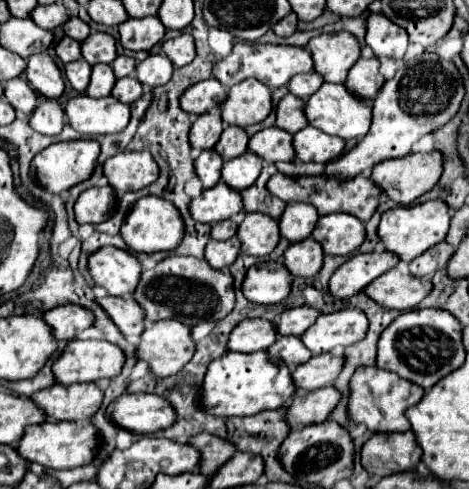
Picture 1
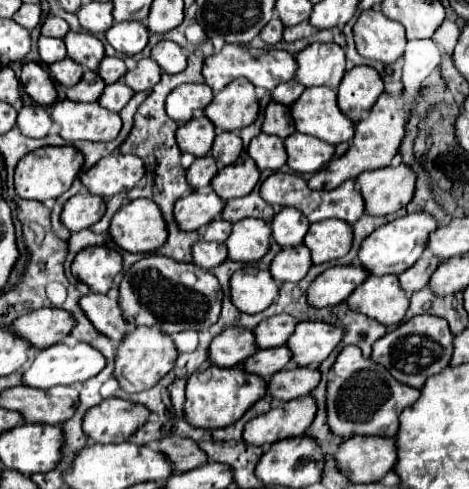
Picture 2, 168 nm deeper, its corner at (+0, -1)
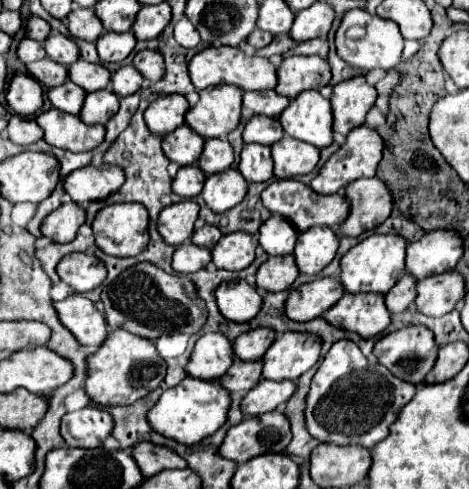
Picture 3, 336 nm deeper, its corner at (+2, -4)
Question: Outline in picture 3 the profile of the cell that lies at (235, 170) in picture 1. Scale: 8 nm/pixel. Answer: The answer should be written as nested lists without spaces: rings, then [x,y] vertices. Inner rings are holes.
[[[228,169],[224,173],[206,177],[202,197],[212,211],[224,213],[238,205],[244,199],[246,191],[248,191],[246,179],[236,169]]]

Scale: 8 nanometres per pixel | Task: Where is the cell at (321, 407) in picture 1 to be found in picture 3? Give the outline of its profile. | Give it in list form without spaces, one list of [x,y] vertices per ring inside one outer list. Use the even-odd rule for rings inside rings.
[[[270,411],[260,417],[244,417],[240,425],[230,427],[218,453],[224,459],[244,463],[264,453],[286,453],[290,439],[290,423],[284,413]]]

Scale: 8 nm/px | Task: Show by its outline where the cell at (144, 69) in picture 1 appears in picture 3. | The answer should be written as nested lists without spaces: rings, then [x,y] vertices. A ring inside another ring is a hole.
[[[126,65],[112,73],[112,91],[118,97],[128,97],[142,87],[142,81],[144,81],[142,75],[132,65]]]

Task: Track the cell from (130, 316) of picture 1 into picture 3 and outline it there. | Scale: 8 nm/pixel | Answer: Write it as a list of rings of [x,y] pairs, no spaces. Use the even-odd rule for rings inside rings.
[[[70,295],[64,301],[52,303],[60,323],[80,341],[82,347],[98,347],[108,335],[104,315],[84,295]]]

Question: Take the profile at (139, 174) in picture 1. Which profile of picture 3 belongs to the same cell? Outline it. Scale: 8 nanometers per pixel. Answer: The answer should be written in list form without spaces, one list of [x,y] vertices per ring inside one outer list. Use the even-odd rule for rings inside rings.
[[[86,165],[64,177],[64,191],[78,205],[90,201],[104,201],[116,193],[124,183],[124,171],[116,165]]]

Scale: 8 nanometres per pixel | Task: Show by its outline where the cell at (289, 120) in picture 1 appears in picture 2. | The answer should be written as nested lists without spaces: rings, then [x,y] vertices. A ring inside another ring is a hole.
[[[270,102],[264,112],[262,132],[274,134],[280,138],[288,138],[294,132],[294,122],[290,122],[290,106],[282,106],[280,102]]]

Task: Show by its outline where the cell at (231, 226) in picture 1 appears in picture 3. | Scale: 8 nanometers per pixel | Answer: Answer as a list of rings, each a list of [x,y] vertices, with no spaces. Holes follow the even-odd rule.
[[[206,223],[206,225],[202,225],[200,229],[194,231],[192,243],[194,243],[194,245],[200,245],[200,247],[206,247],[206,249],[212,249],[212,247],[218,243],[220,235],[222,235],[222,233],[220,233],[218,227]]]

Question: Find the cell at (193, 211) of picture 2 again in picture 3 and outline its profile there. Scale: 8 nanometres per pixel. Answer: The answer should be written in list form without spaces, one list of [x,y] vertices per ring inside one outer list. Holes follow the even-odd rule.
[[[192,199],[172,203],[170,207],[160,211],[158,233],[162,235],[166,245],[178,247],[192,237],[196,219],[198,219],[198,205]]]

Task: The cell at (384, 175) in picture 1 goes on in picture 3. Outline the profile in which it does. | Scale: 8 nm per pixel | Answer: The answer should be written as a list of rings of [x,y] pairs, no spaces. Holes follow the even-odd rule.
[[[376,177],[350,183],[344,195],[350,201],[350,215],[340,225],[340,233],[346,237],[358,237],[368,229],[376,229],[392,213],[390,191]]]

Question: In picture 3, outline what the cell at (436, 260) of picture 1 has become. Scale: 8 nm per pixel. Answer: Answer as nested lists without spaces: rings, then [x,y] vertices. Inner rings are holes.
[[[408,273],[390,289],[390,293],[384,295],[384,303],[392,313],[406,311],[414,299],[416,299],[416,279]]]

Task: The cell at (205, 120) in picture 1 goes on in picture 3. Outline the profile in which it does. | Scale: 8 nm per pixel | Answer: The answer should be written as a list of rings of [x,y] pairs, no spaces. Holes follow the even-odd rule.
[[[182,125],[162,137],[164,155],[172,163],[178,163],[182,167],[198,161],[198,157],[202,153],[202,145],[204,145],[204,139],[200,139],[198,133],[192,133],[192,129],[188,129],[188,125]]]

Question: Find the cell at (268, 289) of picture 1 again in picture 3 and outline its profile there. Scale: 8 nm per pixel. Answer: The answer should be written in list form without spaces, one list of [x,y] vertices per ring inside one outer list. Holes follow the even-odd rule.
[[[244,279],[220,283],[214,297],[224,319],[232,323],[248,323],[262,307],[262,297],[256,287],[248,285]]]

